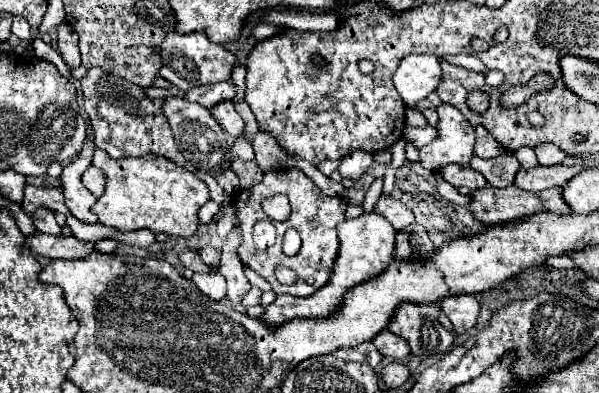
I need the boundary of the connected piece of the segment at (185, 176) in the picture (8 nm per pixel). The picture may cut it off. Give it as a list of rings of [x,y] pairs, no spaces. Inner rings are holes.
[[[94,150],[94,166],[106,172],[106,190],[92,206],[100,224],[118,230],[140,230],[148,228],[152,232],[164,232],[168,236],[190,238],[196,234],[200,220],[198,210],[210,200],[208,186],[198,180],[186,168],[180,168],[172,160],[160,156],[140,156],[140,158],[110,158],[104,150]]]

